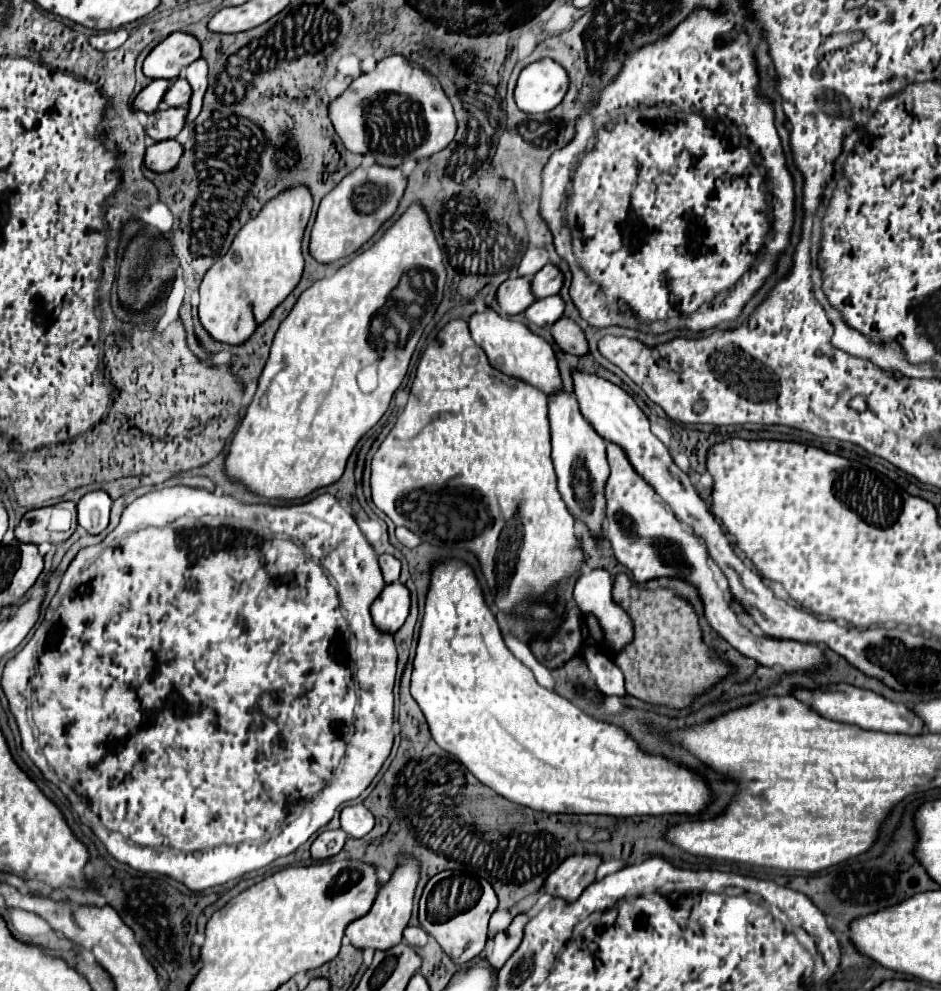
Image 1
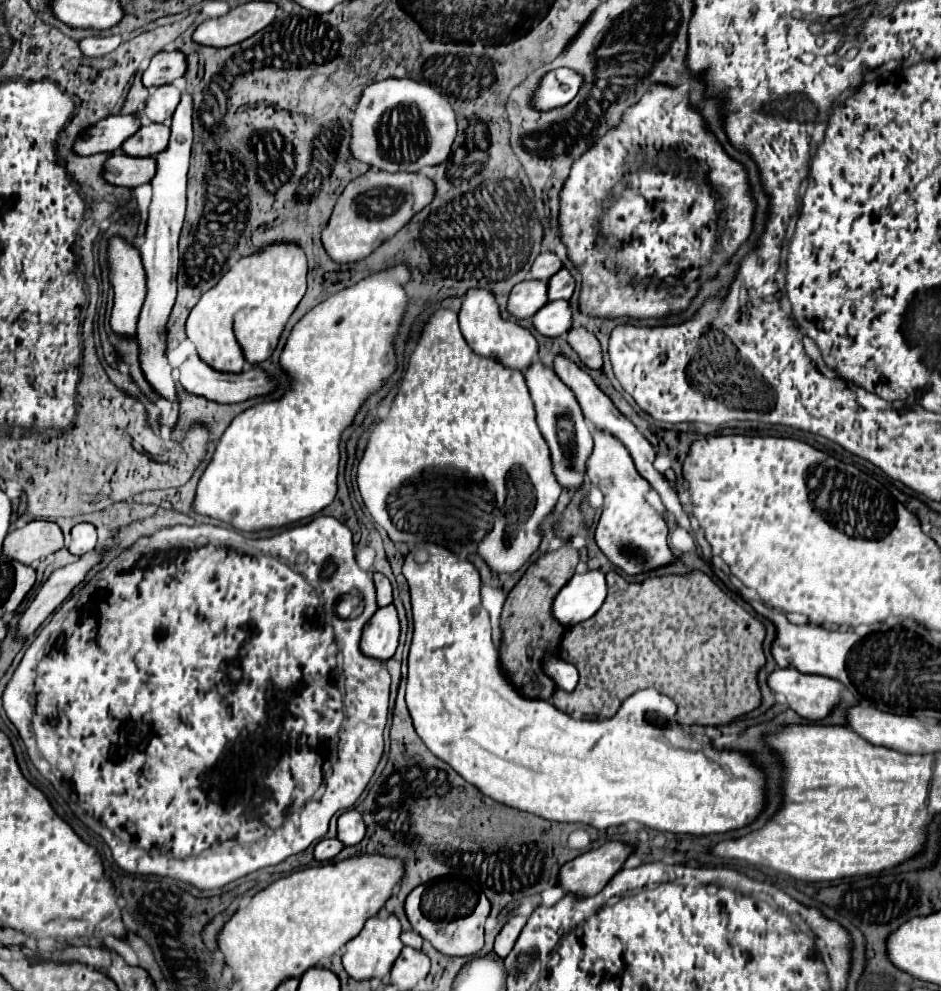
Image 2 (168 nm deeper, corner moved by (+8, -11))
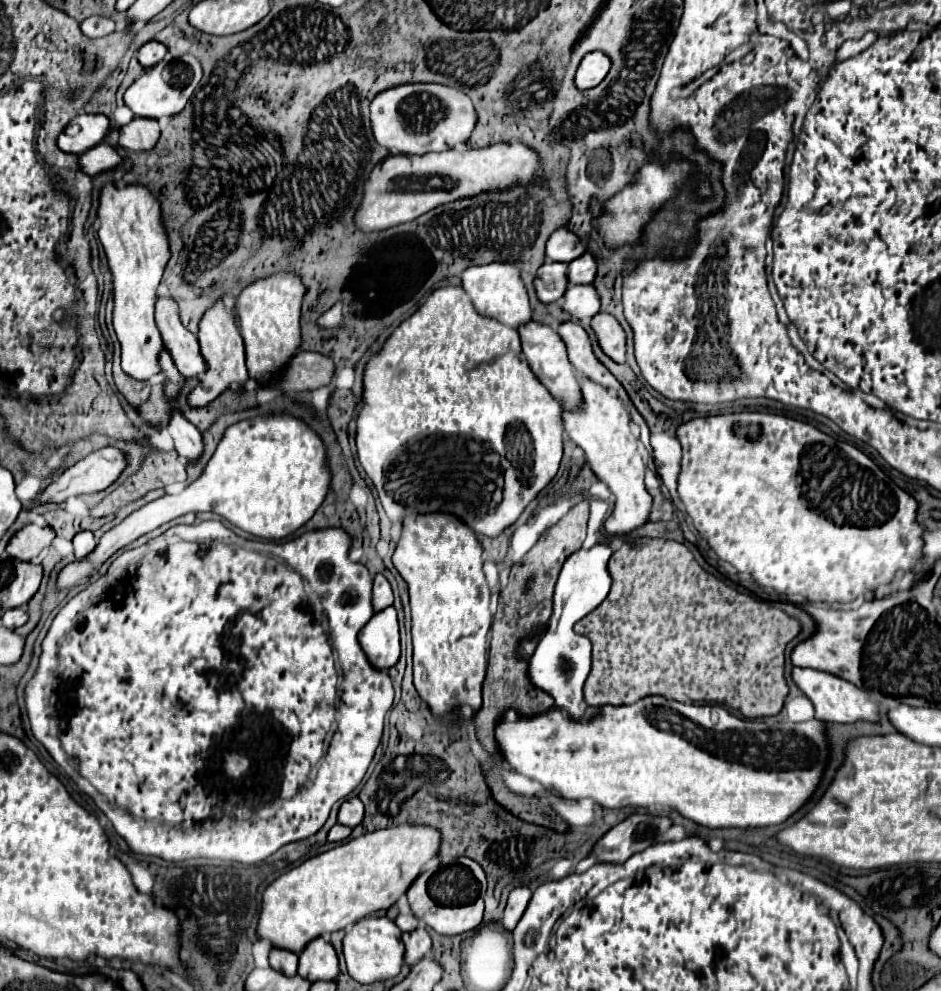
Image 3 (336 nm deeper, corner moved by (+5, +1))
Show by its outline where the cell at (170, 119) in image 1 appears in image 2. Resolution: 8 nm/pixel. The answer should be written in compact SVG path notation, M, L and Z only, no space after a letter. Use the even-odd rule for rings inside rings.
M149 123L139 127L135 135L123 141L121 151L129 157L155 157L167 147L169 129L159 123Z

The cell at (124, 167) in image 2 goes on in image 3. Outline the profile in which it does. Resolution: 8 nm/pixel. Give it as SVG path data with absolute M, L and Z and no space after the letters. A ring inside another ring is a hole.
M100 143L94 149L88 149L86 153L80 155L82 161L82 171L90 173L90 175L100 175L104 171L116 169L118 165L122 165L122 157L118 153L116 147L108 145L108 143Z

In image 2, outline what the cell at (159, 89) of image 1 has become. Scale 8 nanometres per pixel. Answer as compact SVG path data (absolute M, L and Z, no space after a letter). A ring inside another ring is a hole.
M109 115L103 121L91 125L75 139L77 155L95 155L95 153L113 153L121 143L139 129L139 119L135 115Z

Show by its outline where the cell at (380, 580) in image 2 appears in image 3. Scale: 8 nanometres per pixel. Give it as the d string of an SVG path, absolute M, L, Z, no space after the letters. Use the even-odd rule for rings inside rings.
M378 573L374 577L374 589L372 589L372 605L374 605L374 611L380 611L380 609L392 605L392 601L394 601L394 595L392 595L390 583L388 583L388 579L382 573Z

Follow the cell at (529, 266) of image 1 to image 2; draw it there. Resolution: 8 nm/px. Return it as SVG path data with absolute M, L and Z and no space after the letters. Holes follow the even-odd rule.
M543 251L543 253L535 259L535 263L533 263L533 267L531 267L531 279L549 281L549 279L553 277L553 273L559 271L561 267L563 267L563 263L561 263L561 259L559 259L555 253Z

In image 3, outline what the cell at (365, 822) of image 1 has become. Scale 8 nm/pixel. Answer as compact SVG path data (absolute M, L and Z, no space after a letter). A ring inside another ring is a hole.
M350 797L342 803L340 813L338 813L338 823L346 827L356 827L364 819L364 805L358 797Z

